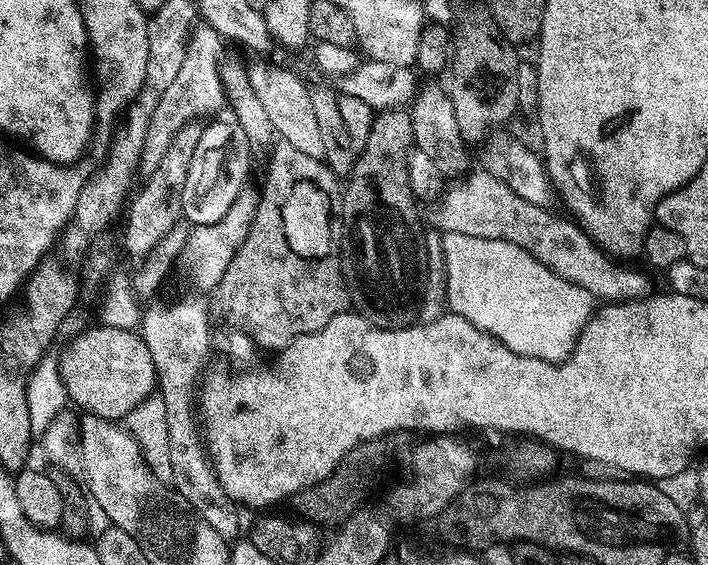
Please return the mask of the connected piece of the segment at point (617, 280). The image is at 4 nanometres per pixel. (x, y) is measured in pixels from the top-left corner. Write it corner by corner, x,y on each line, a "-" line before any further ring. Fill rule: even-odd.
483,168
477,169
475,172
469,173
464,181
457,183
460,185
454,189
451,187
445,195
444,203
446,202
448,216
444,226
447,231
514,242
515,245
530,253
536,261
542,262
563,281
589,291
593,299
599,301
602,301
605,296
610,296
610,303
612,303
612,296
624,296
624,294
636,294
638,292
638,270
634,268
626,270
624,268
627,267
614,263
581,231
578,224
567,217
564,219
550,212
549,207
527,202
525,198
518,195
515,187
512,187
505,180
492,176

